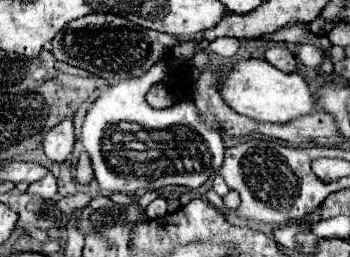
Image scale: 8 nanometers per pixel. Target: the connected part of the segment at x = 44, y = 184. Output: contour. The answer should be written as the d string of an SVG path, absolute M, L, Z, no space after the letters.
M47 174L45 178L41 178L39 182L33 182L29 184L27 188L29 194L39 194L43 198L53 198L57 194L57 182L55 182L55 176L53 174Z

